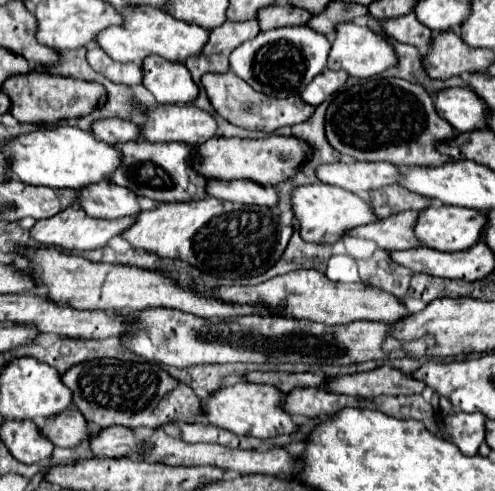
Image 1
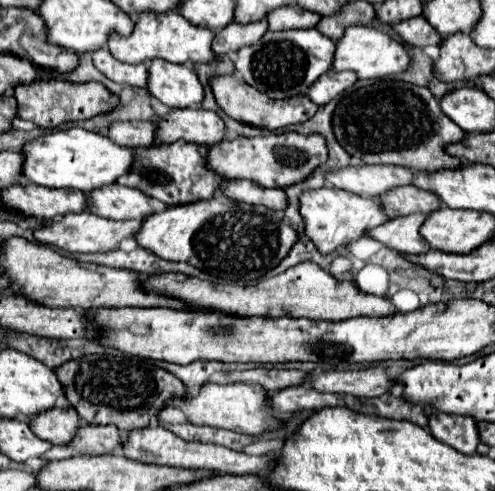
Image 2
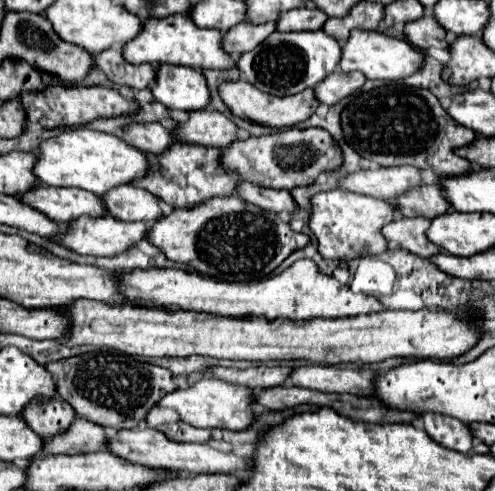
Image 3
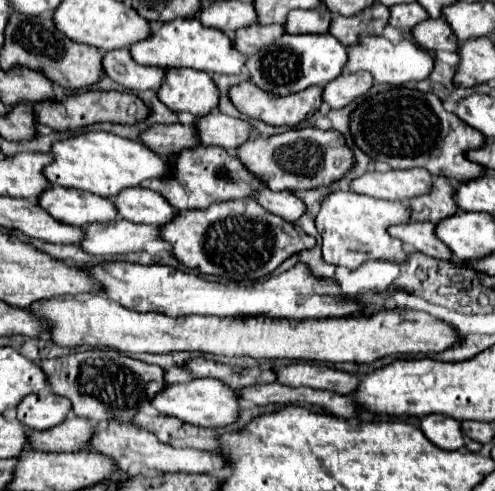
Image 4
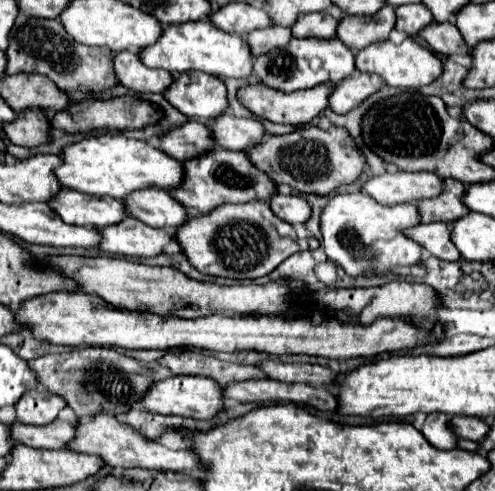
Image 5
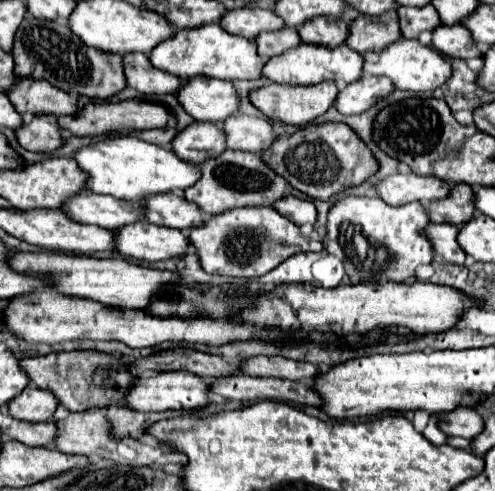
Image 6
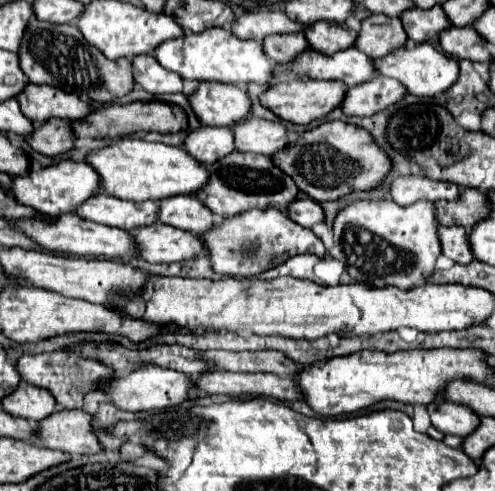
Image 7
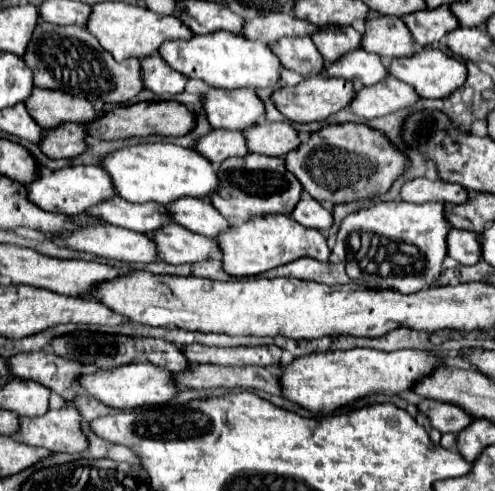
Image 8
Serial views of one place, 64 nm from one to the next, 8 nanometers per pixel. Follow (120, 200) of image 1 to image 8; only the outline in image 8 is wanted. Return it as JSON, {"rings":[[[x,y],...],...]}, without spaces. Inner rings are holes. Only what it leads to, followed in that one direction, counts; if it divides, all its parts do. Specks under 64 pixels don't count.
{"rings":[[[184,198],[176,200],[168,210],[176,224],[208,238],[218,238],[220,232],[226,232],[232,226],[230,220],[226,220],[224,216],[220,216],[220,212],[216,212],[216,208],[212,208],[210,200]]]}

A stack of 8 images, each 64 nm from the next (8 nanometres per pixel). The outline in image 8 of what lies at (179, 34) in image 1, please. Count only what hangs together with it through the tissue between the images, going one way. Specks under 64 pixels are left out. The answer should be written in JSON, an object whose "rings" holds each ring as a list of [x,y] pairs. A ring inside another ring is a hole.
{"rings":[[[214,32],[194,36],[192,40],[170,40],[160,46],[160,56],[178,72],[188,78],[198,78],[210,88],[268,88],[278,84],[282,64],[274,52],[260,40],[246,40],[230,32]]]}

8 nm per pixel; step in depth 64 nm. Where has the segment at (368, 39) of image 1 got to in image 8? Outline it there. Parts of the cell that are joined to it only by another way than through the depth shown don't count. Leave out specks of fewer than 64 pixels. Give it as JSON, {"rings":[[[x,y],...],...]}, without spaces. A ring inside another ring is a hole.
{"rings":[[[422,48],[418,54],[414,54],[410,58],[394,58],[390,62],[390,74],[402,82],[414,86],[414,90],[422,98],[444,98],[444,96],[452,96],[452,92],[456,92],[456,88],[460,88],[460,84],[464,84],[464,80],[468,78],[468,68],[464,62],[456,60],[454,56],[444,54],[438,48],[436,50]]]}

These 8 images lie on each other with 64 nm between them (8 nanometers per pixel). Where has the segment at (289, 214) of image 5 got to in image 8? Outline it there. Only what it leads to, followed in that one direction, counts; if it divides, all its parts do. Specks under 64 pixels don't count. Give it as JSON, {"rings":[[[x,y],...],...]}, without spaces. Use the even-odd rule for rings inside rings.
{"rings":[[[308,194],[302,196],[302,200],[298,202],[298,206],[292,212],[292,218],[296,222],[300,222],[302,226],[316,228],[316,230],[324,230],[324,228],[330,228],[334,224],[332,210],[324,208],[320,202],[310,198]]]}

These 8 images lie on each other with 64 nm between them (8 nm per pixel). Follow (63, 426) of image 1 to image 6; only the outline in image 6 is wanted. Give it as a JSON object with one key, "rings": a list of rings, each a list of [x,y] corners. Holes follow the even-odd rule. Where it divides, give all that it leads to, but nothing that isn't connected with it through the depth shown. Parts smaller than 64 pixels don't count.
{"rings":[[[28,384],[28,388],[24,388],[24,392],[16,396],[16,400],[8,402],[8,412],[18,420],[48,422],[52,420],[56,406],[58,400],[56,396],[52,396],[52,392]]]}

